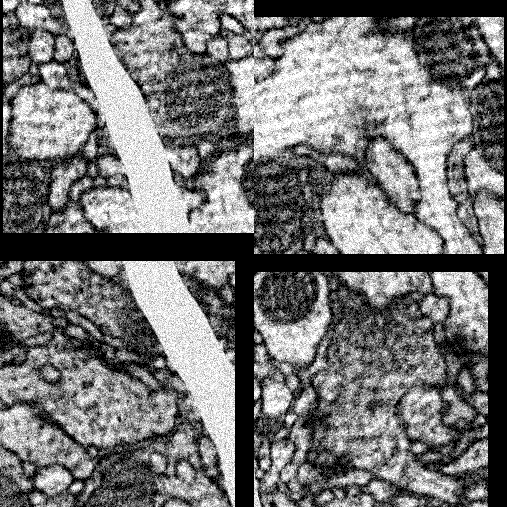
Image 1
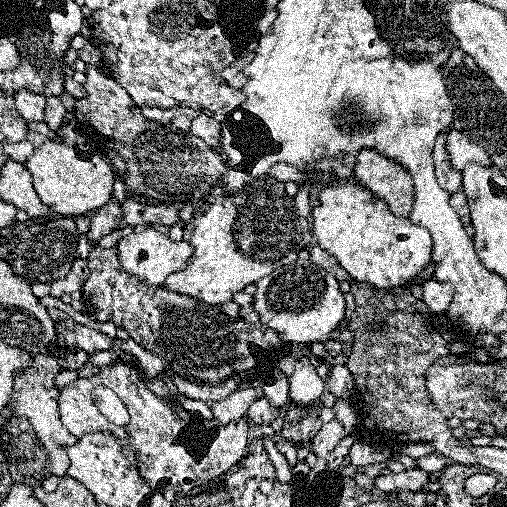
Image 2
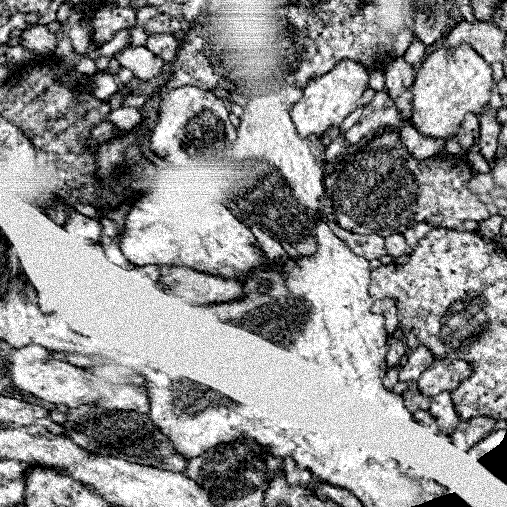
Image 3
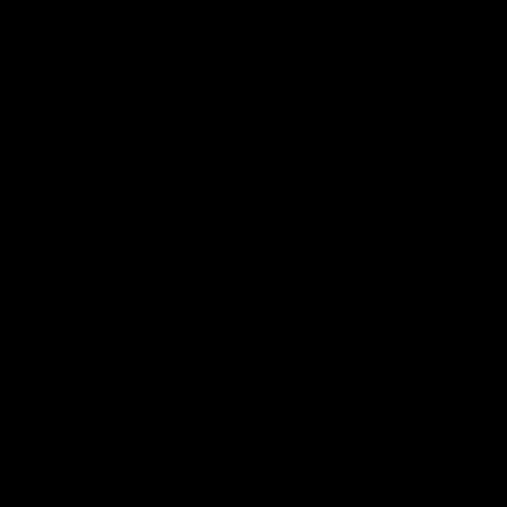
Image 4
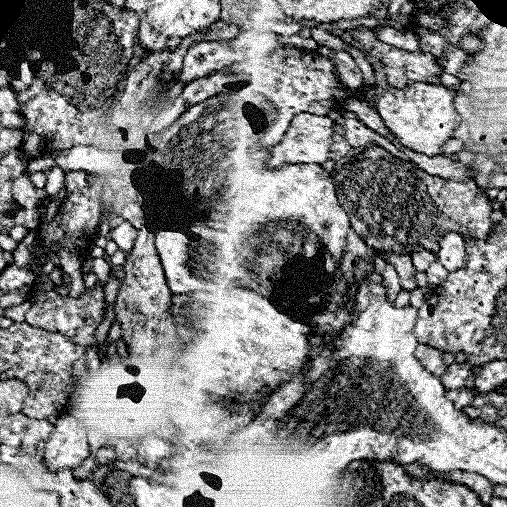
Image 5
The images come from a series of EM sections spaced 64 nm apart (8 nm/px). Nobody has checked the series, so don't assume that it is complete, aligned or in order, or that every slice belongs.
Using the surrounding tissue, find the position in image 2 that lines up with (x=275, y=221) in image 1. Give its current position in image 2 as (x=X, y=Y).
(x=266, y=235)

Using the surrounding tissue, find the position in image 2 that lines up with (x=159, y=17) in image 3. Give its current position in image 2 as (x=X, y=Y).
(x=266, y=414)

